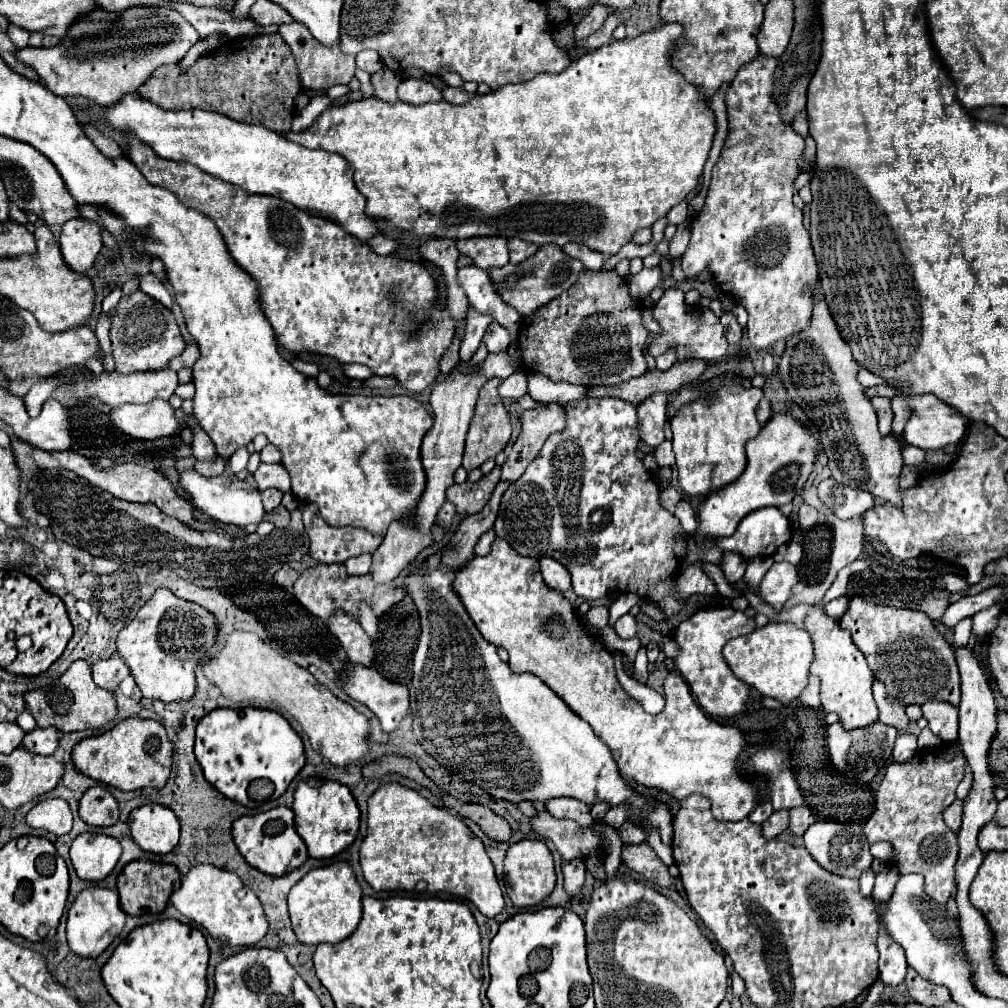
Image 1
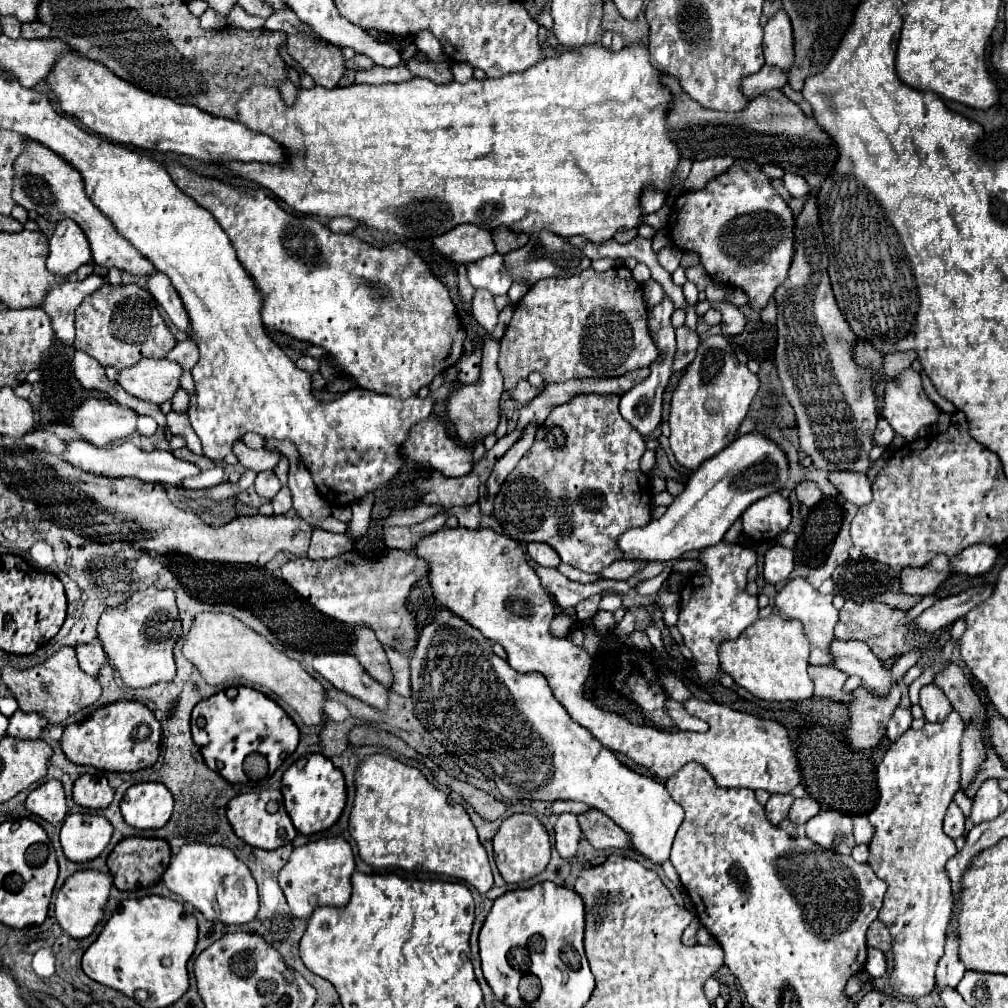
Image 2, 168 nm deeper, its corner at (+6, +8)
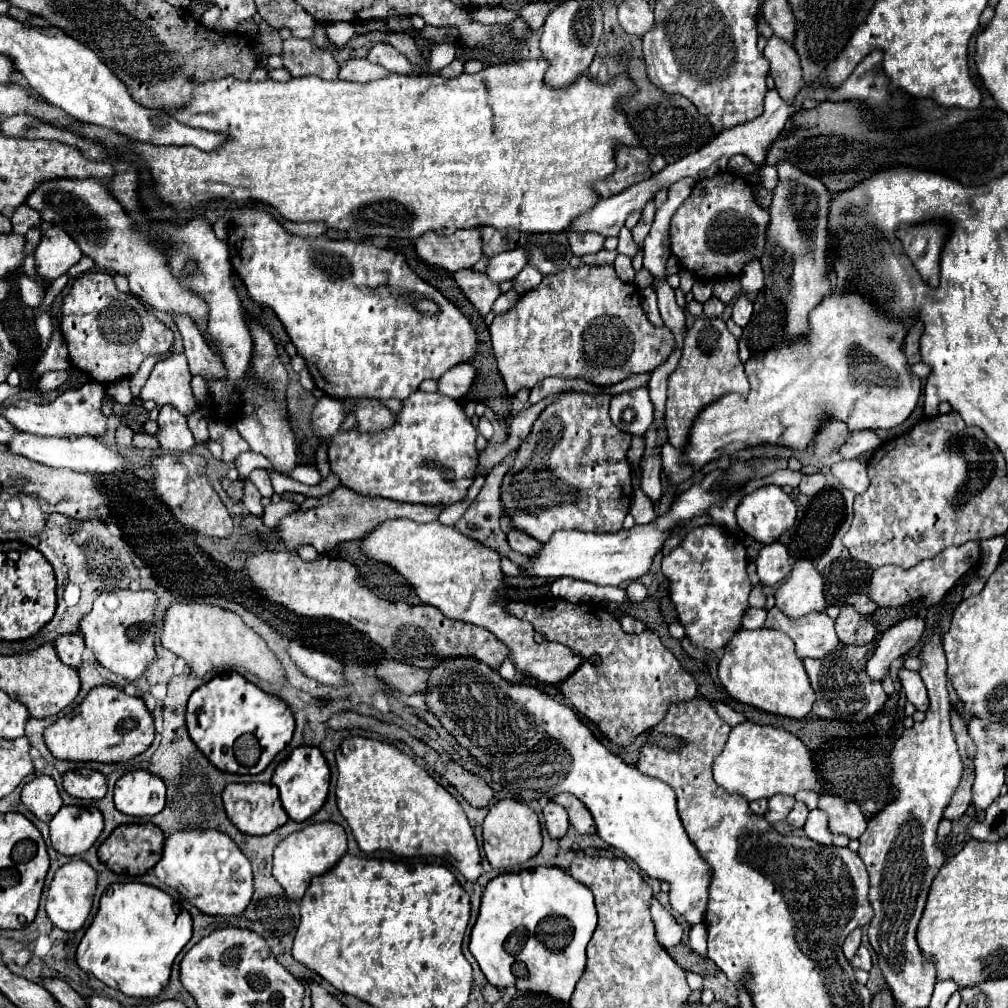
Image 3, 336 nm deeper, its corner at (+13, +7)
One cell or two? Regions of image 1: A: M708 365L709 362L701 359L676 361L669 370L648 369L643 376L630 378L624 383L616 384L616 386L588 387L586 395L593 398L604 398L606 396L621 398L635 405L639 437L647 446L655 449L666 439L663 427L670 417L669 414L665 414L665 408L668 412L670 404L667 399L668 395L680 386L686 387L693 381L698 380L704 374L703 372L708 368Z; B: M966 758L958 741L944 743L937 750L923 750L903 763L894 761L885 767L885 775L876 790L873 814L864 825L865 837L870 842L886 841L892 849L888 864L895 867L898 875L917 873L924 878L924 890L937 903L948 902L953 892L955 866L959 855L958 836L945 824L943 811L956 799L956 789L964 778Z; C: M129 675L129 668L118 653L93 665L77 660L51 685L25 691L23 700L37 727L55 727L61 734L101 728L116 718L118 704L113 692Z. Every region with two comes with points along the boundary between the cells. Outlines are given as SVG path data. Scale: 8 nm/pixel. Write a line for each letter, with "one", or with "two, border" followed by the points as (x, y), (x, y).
A: two, border (668, 394), (655, 391), (635, 406)
B: one
C: two, border (90, 665), (92, 680), (100, 687), (112, 692)

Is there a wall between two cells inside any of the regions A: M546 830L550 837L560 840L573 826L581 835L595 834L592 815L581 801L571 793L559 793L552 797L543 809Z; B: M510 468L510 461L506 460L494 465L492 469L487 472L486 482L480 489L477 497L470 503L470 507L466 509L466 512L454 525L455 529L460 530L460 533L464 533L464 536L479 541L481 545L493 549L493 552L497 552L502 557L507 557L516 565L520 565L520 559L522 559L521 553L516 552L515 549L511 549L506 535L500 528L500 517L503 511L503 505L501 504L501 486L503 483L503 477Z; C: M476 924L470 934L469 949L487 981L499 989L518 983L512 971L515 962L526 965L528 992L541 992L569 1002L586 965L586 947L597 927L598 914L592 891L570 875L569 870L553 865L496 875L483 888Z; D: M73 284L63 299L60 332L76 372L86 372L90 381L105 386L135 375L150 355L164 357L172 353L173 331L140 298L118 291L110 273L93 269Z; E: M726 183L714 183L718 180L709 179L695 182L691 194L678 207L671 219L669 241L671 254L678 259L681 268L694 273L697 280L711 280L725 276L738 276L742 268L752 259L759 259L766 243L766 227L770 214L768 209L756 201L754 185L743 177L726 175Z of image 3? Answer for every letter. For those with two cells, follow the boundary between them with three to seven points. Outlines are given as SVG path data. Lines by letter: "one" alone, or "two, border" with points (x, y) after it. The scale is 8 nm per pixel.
A: two, border (550, 800), (557, 802), (567, 812), (568, 822), (571, 825)
B: one
C: one
D: one
E: one

